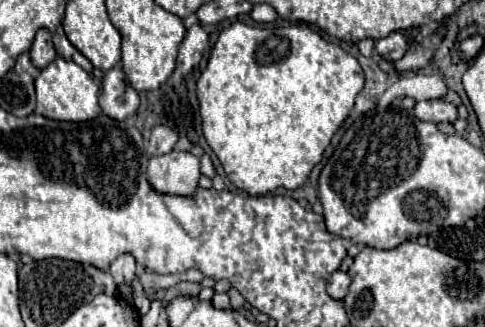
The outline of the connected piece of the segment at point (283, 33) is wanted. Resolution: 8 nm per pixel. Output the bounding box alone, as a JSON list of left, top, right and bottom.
[196,22,364,196]

